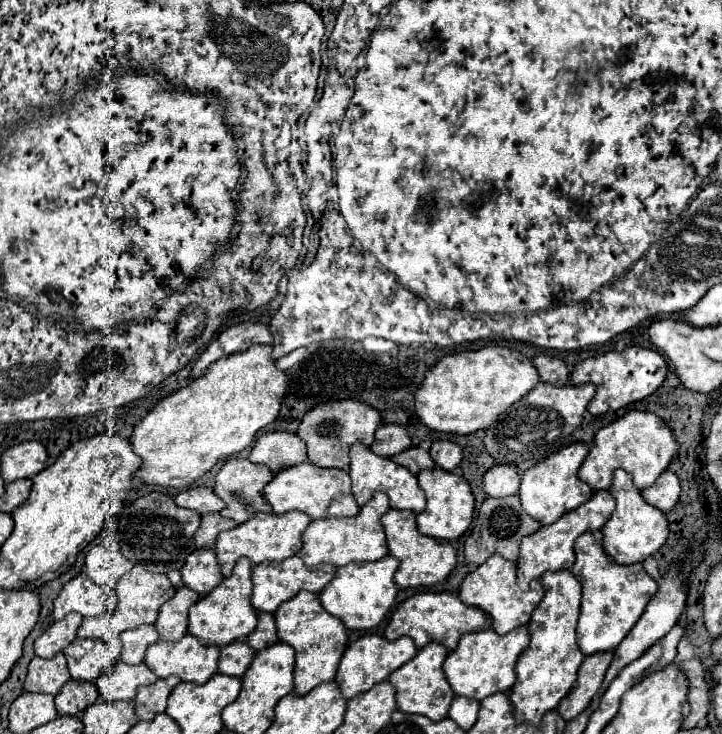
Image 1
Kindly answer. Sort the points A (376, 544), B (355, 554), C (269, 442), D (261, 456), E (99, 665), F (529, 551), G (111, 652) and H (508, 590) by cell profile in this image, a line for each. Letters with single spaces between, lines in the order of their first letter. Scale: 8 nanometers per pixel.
A B
C D
E G
F
H

